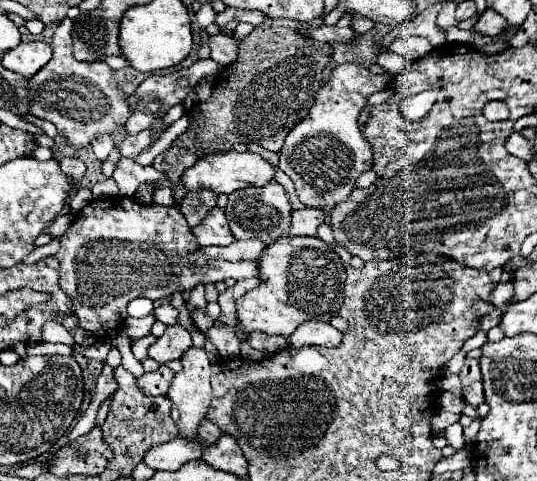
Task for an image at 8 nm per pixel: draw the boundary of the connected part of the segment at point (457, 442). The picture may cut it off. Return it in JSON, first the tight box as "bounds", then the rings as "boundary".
{"bounds":[445,424,465,450],"boundary":[[[453,424],[445,430],[445,436],[449,440],[449,444],[455,448],[455,450],[465,450],[465,442],[463,442],[463,428],[459,424]]]}

